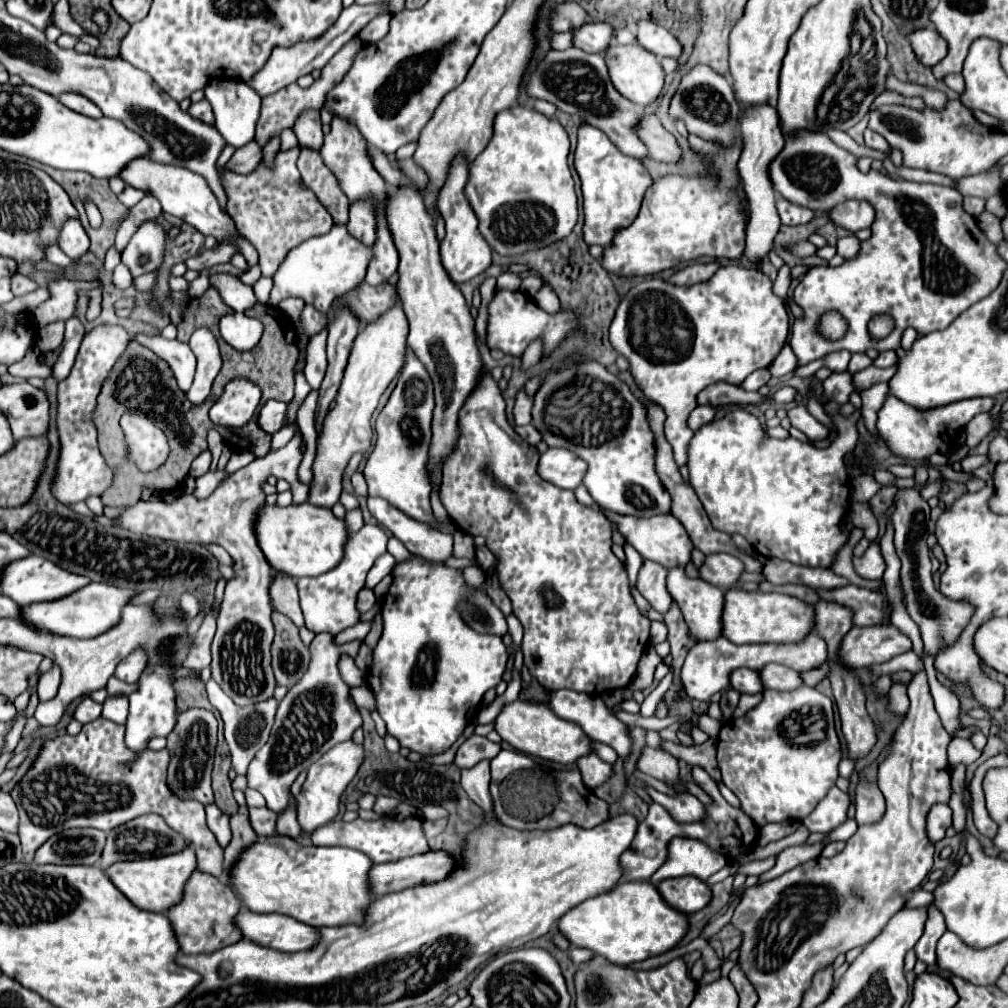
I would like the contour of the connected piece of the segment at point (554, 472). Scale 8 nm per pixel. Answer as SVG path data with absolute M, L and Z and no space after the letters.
M549 448L545 454L539 456L537 464L537 472L543 480L567 490L575 490L581 484L585 470L587 464L565 448Z

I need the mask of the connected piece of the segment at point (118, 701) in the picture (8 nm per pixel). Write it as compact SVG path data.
M107 696L107 700L103 702L103 714L101 716L111 720L111 722L125 724L125 720L127 720L127 706L129 706L127 696L113 696L113 698Z

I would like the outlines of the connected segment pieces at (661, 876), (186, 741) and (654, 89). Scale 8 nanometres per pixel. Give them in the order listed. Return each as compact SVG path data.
M673 840L667 864L663 864L663 868L659 868L659 872L655 872L651 880L661 882L667 878L695 876L705 882L723 866L723 860L719 860L715 852L707 852L705 844L699 844L697 840Z
M189 708L179 714L173 734L167 736L167 750L171 752L169 786L177 796L193 798L203 804L209 804L213 800L211 766L213 766L215 746L217 746L217 718L211 710Z
M611 44L605 50L605 64L609 70L609 78L615 86L615 90L625 96L631 102L637 102L641 106L647 106L651 102L655 102L659 98L659 94L663 92L663 70L659 64L659 58L653 56L651 52L647 52L643 46L637 44L629 44L629 46L621 46L621 44Z

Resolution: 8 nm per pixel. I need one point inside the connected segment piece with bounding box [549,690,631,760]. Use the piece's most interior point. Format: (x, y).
(599, 723)

